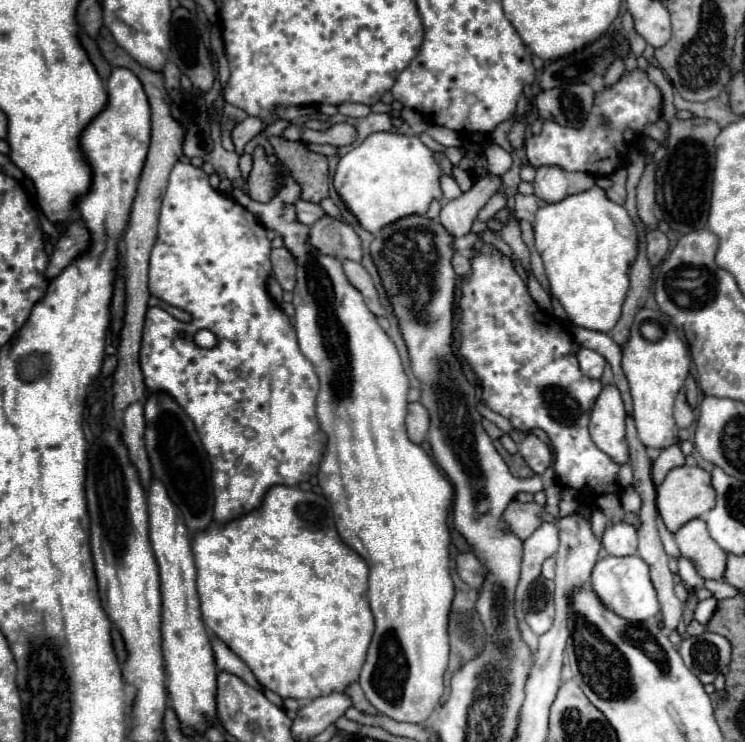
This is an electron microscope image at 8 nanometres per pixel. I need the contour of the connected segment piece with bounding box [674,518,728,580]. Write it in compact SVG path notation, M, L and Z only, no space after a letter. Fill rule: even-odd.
M694 518L686 522L676 534L674 540L684 558L690 558L704 580L722 580L726 570L726 552L710 538L706 522Z

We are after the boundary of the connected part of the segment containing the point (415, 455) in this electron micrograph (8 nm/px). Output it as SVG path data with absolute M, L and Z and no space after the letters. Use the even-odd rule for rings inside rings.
M286 182L286 186L282 186L282 190L278 190L278 194L274 194L274 198L270 202L260 203L249 198L239 188L232 190L232 197L244 208L252 212L268 230L274 230L280 238L284 238L284 246L290 250L290 254L296 260L296 288L294 288L294 326L296 326L296 336L298 336L298 344L302 354L314 364L316 374L320 378L320 392L316 398L316 416L320 420L320 428L326 432L328 436L328 446L318 470L318 484L324 492L324 496L328 498L332 512L334 512L334 522L338 528L338 534L342 536L342 540L354 548L368 564L370 568L370 580L368 580L368 600L370 600L370 608L376 620L376 632L374 632L374 640L368 648L368 658L366 664L362 666L360 672L360 686L364 696L368 698L368 702L384 716L396 720L396 722L412 722L412 724L424 724L428 720L428 716L434 712L434 708L440 704L440 698L444 694L444 674L448 668L448 654L450 654L450 644L448 644L448 634L446 634L446 618L450 614L450 602L454 600L454 582L450 578L450 530L448 530L448 510L454 498L454 488L448 482L448 478L444 478L444 474L438 470L438 466L432 462L432 458L422 450L422 446L414 444L408 440L406 436L406 426L404 426L404 418L406 418L406 406L408 406L408 390L410 390L410 382L408 376L402 368L402 360L400 354L394 346L394 342L388 338L388 334L380 328L376 316L368 310L362 294L358 294L358 290L354 290L354 286L350 286L350 282L346 282L346 274L342 274L342 262L338 258L330 258L326 254L318 254L318 250L314 250L314 246L310 246L306 242L306 238L310 238L310 228L302 226L302 222L298 222L296 216L296 202L298 198L298 182Z

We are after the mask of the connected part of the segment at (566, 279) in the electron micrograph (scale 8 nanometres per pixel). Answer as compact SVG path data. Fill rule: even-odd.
M592 186L584 192L566 196L556 204L544 204L536 212L534 220L536 250L542 256L546 278L550 282L552 298L556 298L566 310L568 318L582 328L610 332L622 310L622 302L630 288L630 266L638 256L638 230L630 220L624 206L612 202L600 186Z

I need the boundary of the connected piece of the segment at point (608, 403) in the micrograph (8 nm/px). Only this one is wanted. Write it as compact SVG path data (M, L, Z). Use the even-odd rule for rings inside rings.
M604 386L596 400L590 416L590 436L592 442L608 454L616 464L626 464L630 460L628 446L624 438L624 402L616 386Z

